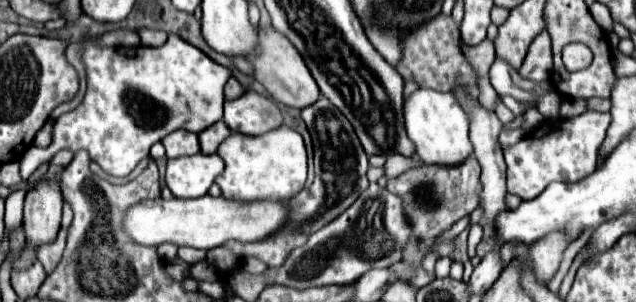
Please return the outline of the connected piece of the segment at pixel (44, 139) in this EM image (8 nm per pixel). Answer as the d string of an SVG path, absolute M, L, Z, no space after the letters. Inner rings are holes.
M52 118L42 126L42 130L36 134L36 138L34 138L34 146L42 146L42 148L46 148L49 146L52 141L52 130L53 130L54 122L52 122Z

